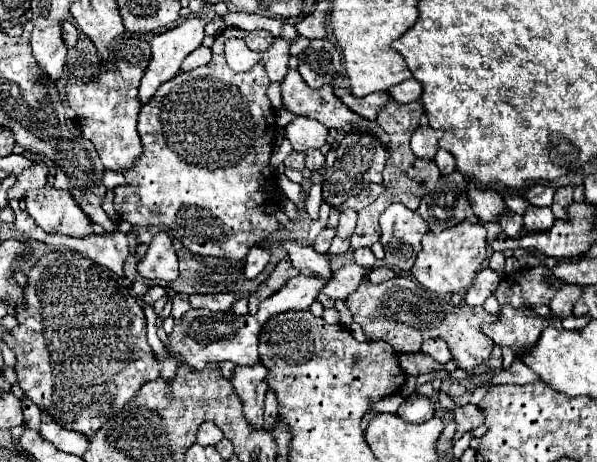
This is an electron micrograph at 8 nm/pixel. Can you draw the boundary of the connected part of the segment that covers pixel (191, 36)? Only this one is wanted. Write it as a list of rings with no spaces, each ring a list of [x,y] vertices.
[[[187,18],[177,28],[153,36],[151,40],[153,58],[139,88],[143,104],[155,94],[155,90],[163,82],[171,80],[179,72],[183,58],[201,46],[201,40],[205,36],[203,34],[205,24],[207,22],[203,18]]]

